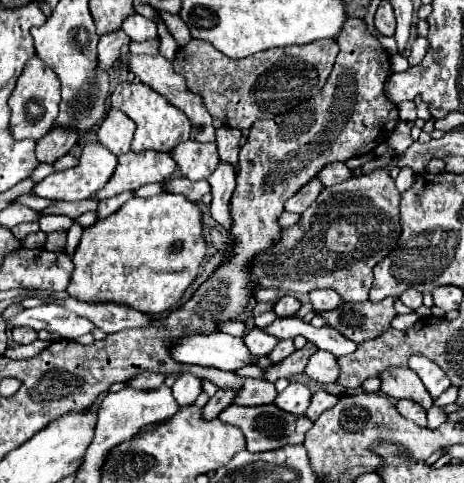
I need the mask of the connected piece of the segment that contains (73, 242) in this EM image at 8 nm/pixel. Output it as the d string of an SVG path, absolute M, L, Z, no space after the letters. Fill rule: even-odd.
M74 220L71 228L67 232L67 240L65 249L67 249L67 254L72 258L77 245L81 239L83 233L83 228Z

